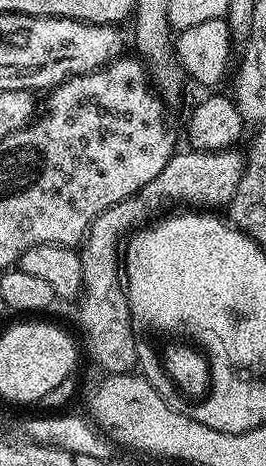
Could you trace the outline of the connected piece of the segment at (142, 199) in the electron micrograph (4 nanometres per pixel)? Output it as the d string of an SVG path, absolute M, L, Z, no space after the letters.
M238 149L228 151L185 150L179 150L171 155L168 165L164 165L164 169L160 169L160 173L156 173L156 177L152 177L152 181L148 181L148 185L141 187L135 195L129 195L124 201L111 207L105 207L92 221L90 230L87 231L85 239L80 244L82 304L78 307L78 323L82 326L82 335L86 338L86 347L90 350L91 357L103 367L103 372L130 373L135 370L138 362L136 336L130 320L130 300L126 294L123 276L120 274L120 263L118 267L118 246L121 245L122 238L124 238L124 243L127 236L145 228L151 221L157 220L159 216L166 213L161 213L161 211L166 211L169 207L176 207L172 209L225 208L229 204L230 198L236 193L236 185L239 184L244 166L244 155L241 150L239 152Z

